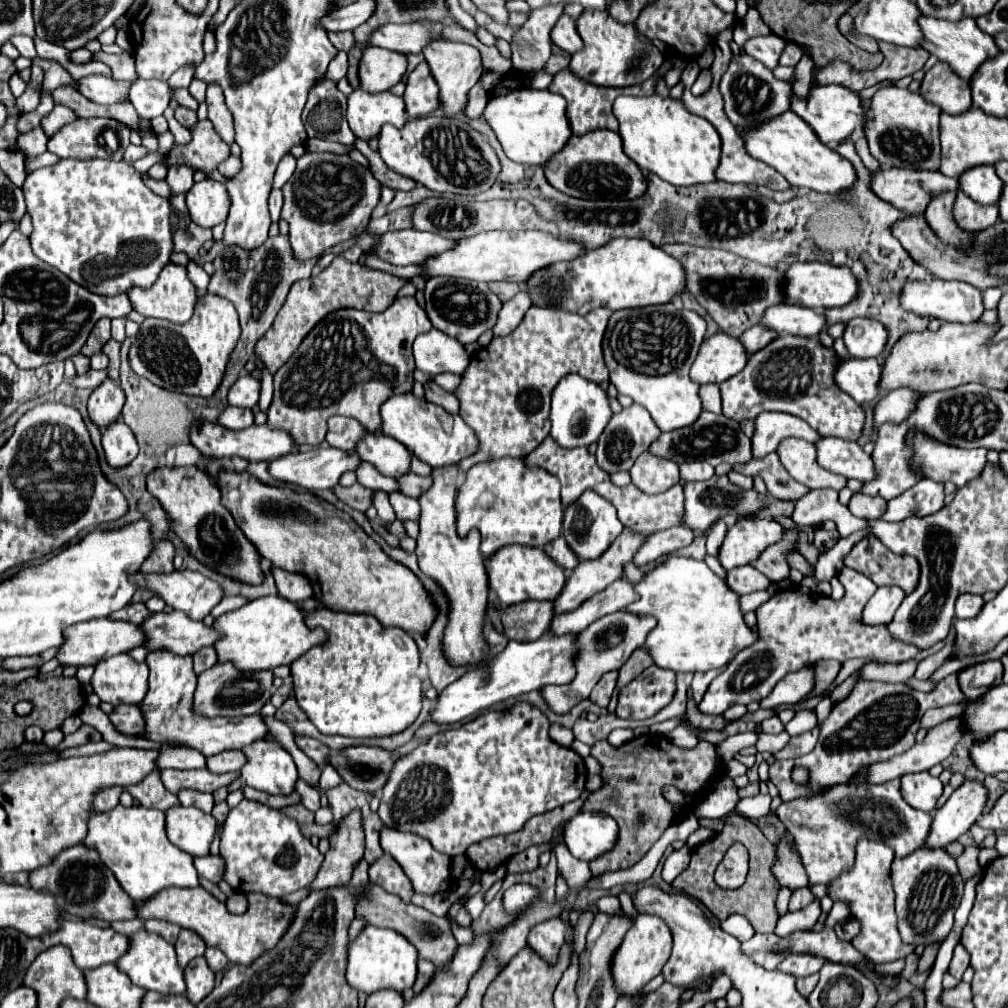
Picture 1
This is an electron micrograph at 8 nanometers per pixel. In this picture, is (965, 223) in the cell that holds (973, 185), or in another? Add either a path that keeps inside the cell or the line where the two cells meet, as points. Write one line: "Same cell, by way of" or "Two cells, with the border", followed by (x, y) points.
Two cells, with the border (958, 191), (968, 194), (969, 198), (972, 198), (975, 202), (978, 202), (979, 204), (997, 205)

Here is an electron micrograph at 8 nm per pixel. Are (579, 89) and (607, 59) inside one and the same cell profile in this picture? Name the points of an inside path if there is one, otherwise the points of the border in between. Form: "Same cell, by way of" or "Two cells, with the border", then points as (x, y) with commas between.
Two cells, with the border (569, 67), (575, 76), (582, 78), (585, 82), (602, 87), (624, 88), (636, 86), (656, 75)

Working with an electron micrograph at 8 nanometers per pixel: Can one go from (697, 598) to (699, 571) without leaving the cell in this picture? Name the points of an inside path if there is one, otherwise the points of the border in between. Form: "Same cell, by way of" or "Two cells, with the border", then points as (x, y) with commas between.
Same cell, by way of (694, 585)

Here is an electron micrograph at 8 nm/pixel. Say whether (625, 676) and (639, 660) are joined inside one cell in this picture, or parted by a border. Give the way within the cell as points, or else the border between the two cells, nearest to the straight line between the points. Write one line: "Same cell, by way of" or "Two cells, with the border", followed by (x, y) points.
Same cell, by way of (629, 666)

